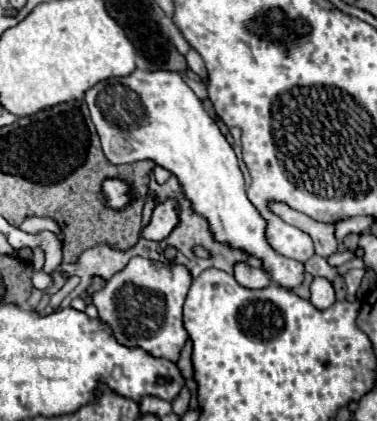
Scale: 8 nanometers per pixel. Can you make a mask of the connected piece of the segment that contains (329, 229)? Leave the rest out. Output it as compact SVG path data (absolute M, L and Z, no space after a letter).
M270 203L270 209L280 215L286 223L302 229L304 233L308 233L314 241L314 247L316 247L316 253L320 257L330 257L336 253L340 241L336 239L334 235L334 225L332 223L320 223L320 221L312 221L308 215L304 213L298 213L294 209L290 209L288 205L284 203Z

